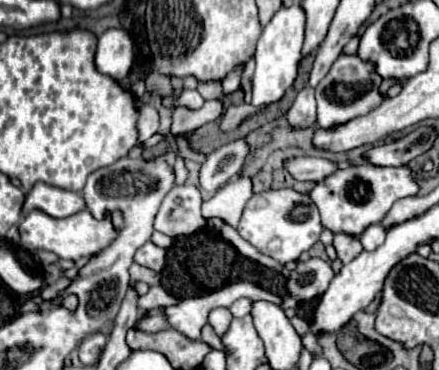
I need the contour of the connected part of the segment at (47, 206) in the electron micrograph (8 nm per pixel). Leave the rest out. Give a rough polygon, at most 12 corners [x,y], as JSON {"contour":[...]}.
{"contour":[[35,183],[21,215],[39,209],[69,217],[85,209],[81,193]]}

